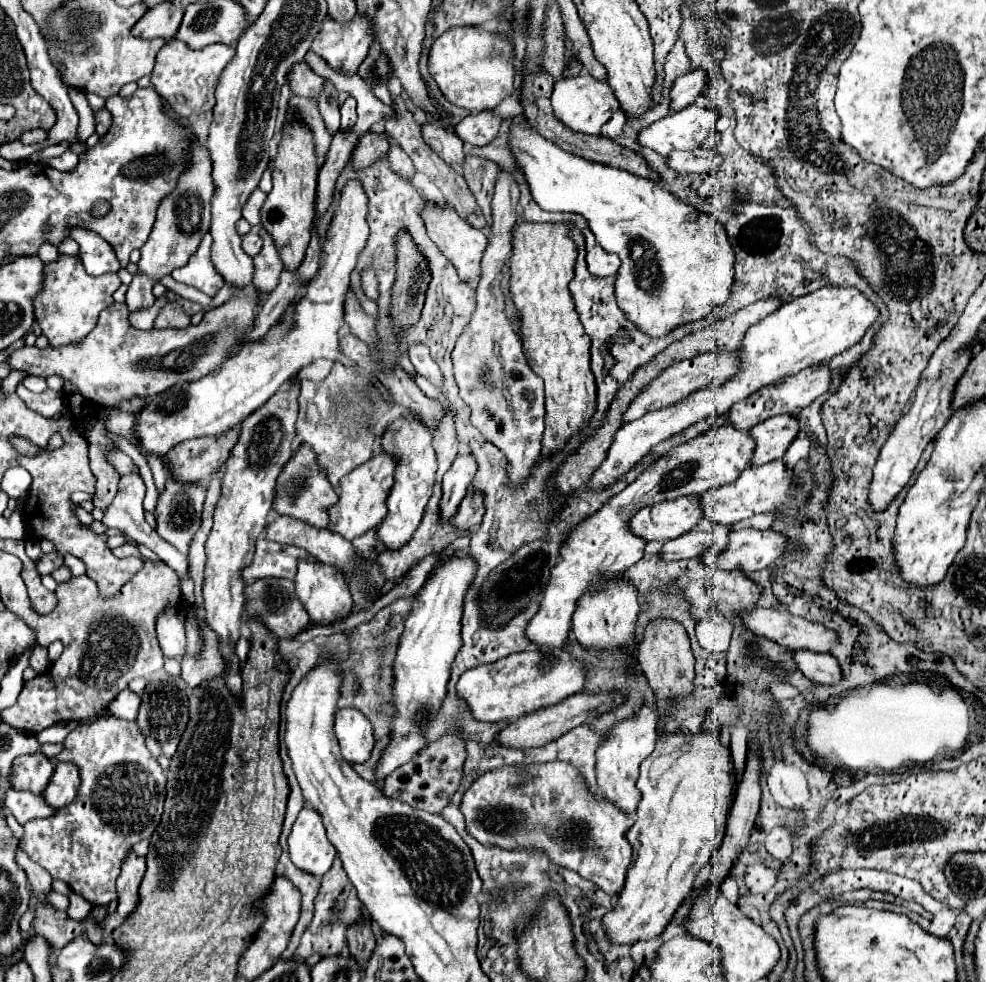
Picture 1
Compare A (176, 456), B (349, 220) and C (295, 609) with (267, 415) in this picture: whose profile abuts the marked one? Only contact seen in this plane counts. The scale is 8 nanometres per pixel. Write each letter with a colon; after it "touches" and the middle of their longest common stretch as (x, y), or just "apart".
A: touches (231, 449)
B: touches (266, 401)
C: touches (245, 598)

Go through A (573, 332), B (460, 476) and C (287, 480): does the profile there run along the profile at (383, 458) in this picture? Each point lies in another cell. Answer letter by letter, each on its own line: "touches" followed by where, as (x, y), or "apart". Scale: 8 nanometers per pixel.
A: apart
B: apart
C: touches (331, 506)

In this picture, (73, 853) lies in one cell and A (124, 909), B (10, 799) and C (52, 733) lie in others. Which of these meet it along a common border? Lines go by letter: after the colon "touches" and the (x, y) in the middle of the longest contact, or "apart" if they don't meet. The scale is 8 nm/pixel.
A: touches (119, 873)
B: touches (41, 818)
C: touches (69, 732)

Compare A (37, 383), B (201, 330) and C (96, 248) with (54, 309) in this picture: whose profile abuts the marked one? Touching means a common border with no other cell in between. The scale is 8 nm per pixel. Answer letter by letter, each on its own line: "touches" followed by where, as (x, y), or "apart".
A: apart
B: touches (84, 335)
C: touches (90, 273)

